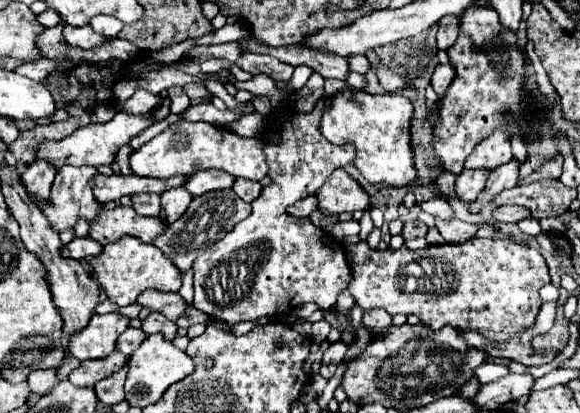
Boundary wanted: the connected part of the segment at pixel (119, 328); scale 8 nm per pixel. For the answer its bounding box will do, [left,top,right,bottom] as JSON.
[69,314,129,360]

